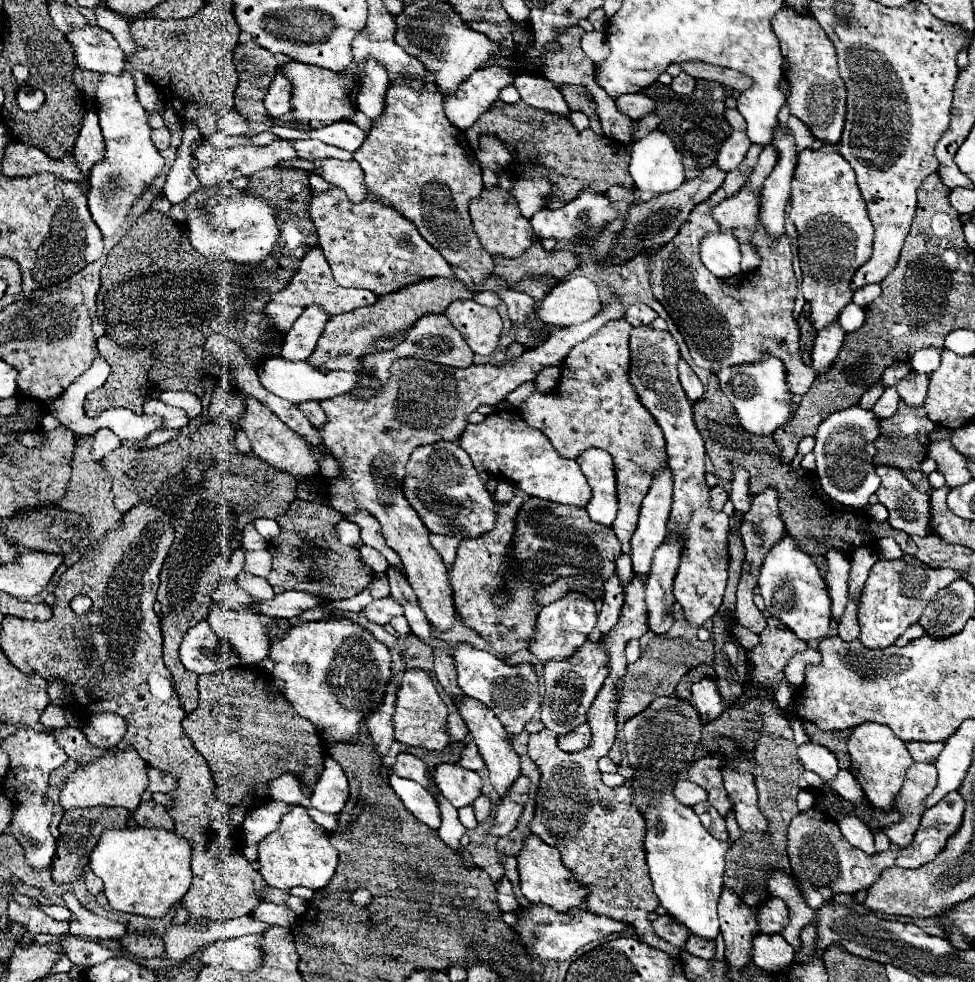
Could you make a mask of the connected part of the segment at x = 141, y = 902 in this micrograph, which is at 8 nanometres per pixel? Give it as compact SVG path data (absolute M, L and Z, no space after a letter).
M124 828L104 830L90 854L90 868L104 882L104 892L112 908L142 916L160 918L172 904L184 898L192 882L192 844L174 830Z

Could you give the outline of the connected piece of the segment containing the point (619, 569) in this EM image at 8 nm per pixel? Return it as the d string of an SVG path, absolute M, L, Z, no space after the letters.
M622 554L622 556L616 558L616 574L620 576L622 588L626 588L626 584L632 580L632 560L630 560L630 554Z

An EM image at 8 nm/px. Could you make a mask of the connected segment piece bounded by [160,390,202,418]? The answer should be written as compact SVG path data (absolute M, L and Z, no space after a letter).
M186 390L162 392L162 394L160 394L160 400L162 400L164 404L178 406L178 408L186 410L190 418L200 416L200 412L202 412L202 402L200 402L200 398L198 398L196 394L192 394L192 392L186 392Z

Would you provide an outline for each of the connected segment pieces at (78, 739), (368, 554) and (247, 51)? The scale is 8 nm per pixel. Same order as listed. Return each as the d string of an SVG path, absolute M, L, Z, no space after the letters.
M64 728L64 730L52 730L52 734L56 736L56 742L60 744L60 748L64 748L64 752L74 758L78 764L90 762L96 756L102 756L106 750L102 748L94 748L90 746L90 742L84 738L82 732L74 730L74 728Z
M362 546L359 548L360 556L362 556L362 560L378 574L378 576L382 576L382 574L386 574L386 570L388 570L388 562L386 562L386 558L378 552L378 550L374 550L374 548L370 548L370 546Z
M246 42L236 46L234 64L238 72L238 86L234 92L236 110L248 120L266 120L268 114L262 100L268 92L270 80L276 76L278 70L274 54L254 42Z

